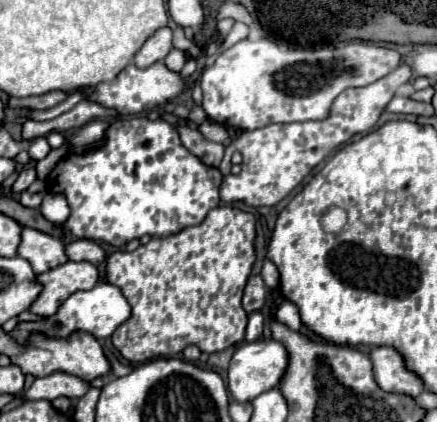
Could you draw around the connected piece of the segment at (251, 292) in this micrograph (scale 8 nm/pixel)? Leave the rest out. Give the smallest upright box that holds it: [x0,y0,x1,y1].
[243,275,267,313]

